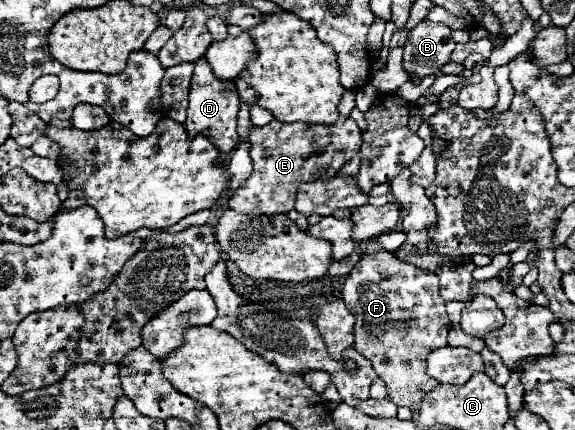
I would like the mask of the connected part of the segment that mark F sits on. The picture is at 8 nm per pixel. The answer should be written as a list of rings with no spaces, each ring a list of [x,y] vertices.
[[[367,241],[365,255],[351,269],[341,291],[343,301],[355,315],[355,349],[385,381],[387,397],[397,407],[415,407],[439,385],[425,371],[427,355],[447,345],[449,317],[439,289],[435,273],[407,265],[377,241]]]

